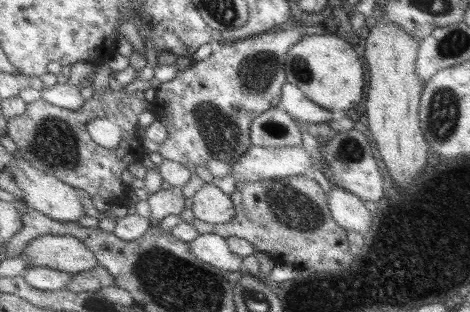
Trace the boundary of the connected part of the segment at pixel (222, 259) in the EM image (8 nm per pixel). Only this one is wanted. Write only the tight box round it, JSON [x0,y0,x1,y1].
[191,233,244,273]

